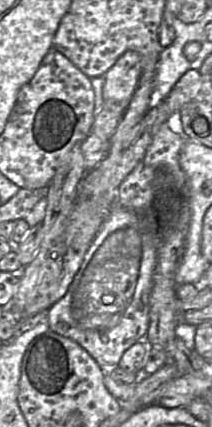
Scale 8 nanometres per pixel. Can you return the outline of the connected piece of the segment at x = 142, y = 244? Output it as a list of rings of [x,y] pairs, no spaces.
[[[118,193],[116,204],[85,253],[66,294],[47,312],[49,330],[77,342],[103,371],[118,367],[123,353],[139,340],[145,340],[149,326],[149,298],[157,260],[155,241],[146,228],[144,217],[119,206]]]

